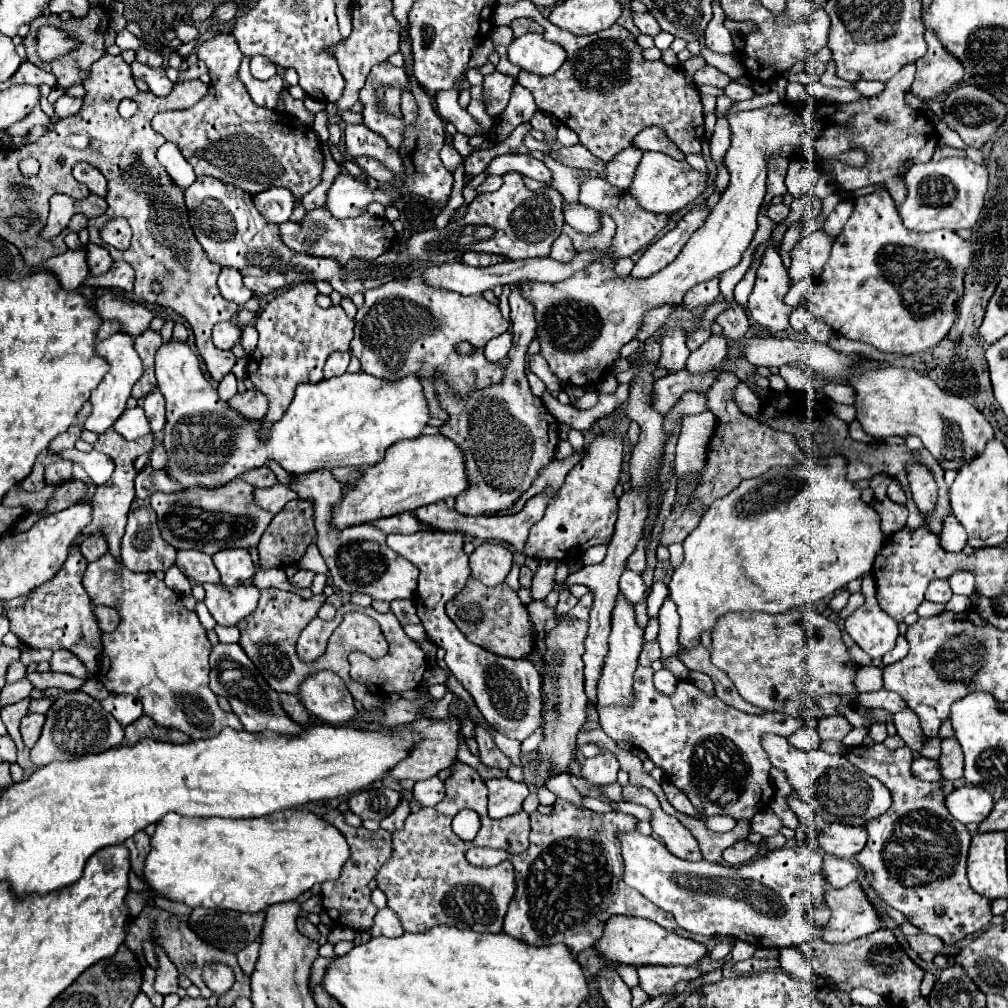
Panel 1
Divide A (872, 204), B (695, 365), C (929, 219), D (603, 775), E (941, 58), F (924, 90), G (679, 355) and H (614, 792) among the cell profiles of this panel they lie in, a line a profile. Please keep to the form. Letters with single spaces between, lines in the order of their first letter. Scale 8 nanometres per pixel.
A
B
C
D
E F
G
H

